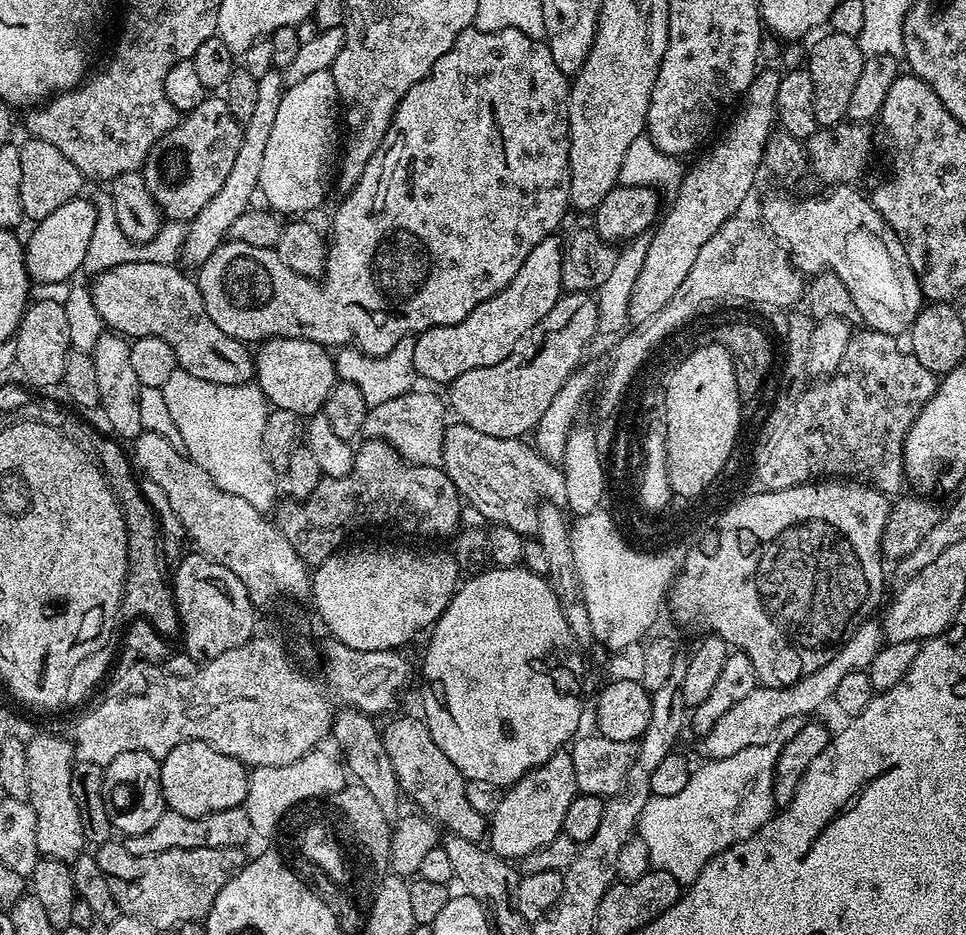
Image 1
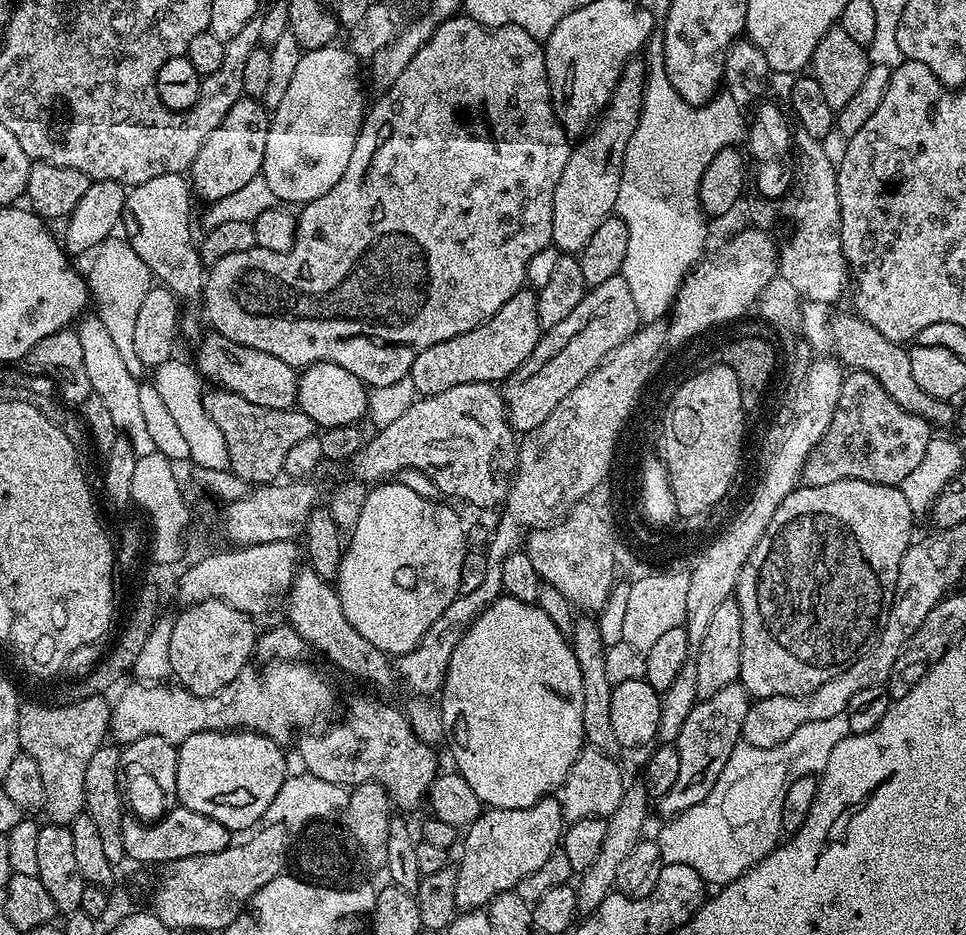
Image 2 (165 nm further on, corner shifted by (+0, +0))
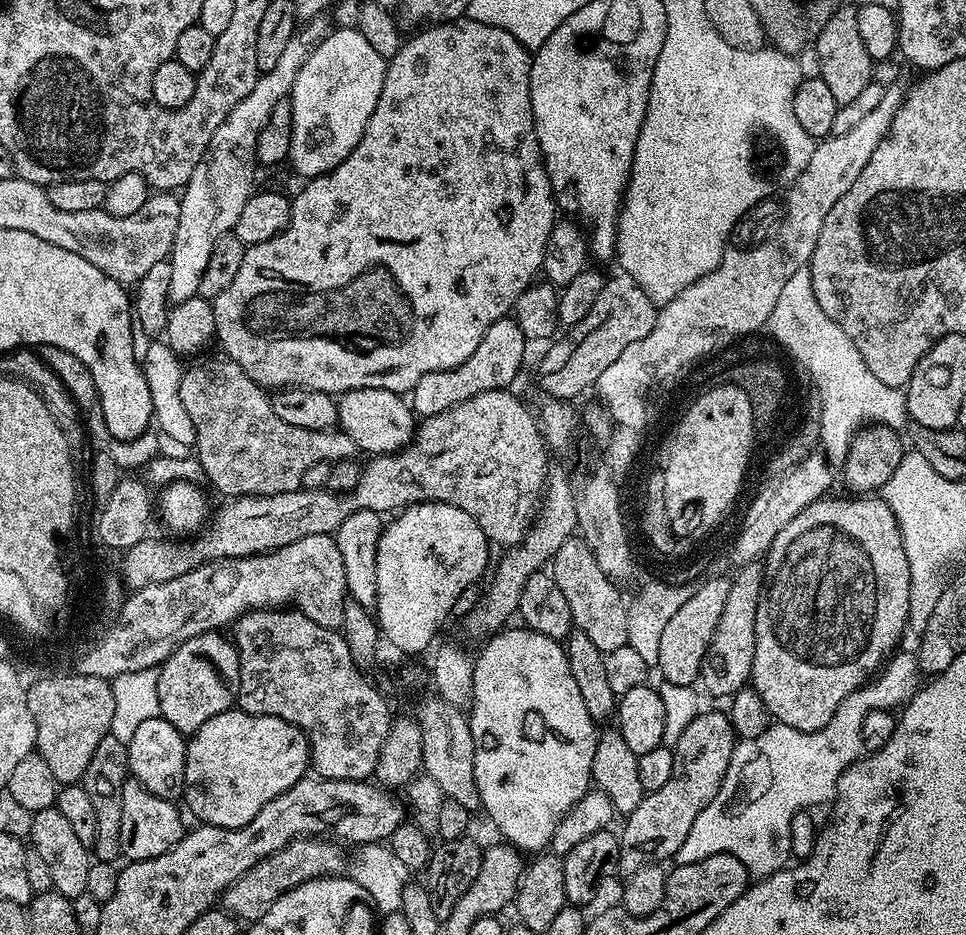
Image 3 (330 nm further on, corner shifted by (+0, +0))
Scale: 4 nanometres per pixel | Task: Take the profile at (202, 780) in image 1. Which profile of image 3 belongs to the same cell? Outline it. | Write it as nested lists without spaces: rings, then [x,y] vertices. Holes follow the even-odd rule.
[[[229,710],[222,714],[214,714],[214,718],[210,718],[210,722],[206,722],[206,726],[202,726],[196,732],[191,733],[190,739],[186,744],[186,770],[184,771],[184,794],[182,800],[183,803],[188,803],[189,810],[197,816],[197,821],[200,824],[213,824],[223,828],[241,828],[246,826],[246,822],[250,822],[250,818],[254,818],[254,814],[258,814],[258,810],[262,810],[262,806],[266,806],[266,802],[278,798],[278,794],[290,790],[290,786],[294,786],[294,782],[304,779],[309,768],[308,739],[301,728],[277,716],[252,716],[249,712]]]

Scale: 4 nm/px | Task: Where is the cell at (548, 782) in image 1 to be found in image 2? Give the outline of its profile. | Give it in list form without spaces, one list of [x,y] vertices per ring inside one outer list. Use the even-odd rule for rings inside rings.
[[[555,795],[544,796],[534,802],[534,806],[518,810],[488,808],[481,811],[462,836],[460,864],[456,868],[457,909],[480,910],[498,894],[513,891],[518,881],[526,878],[526,874],[534,874],[534,870],[561,847],[565,827],[562,806]]]

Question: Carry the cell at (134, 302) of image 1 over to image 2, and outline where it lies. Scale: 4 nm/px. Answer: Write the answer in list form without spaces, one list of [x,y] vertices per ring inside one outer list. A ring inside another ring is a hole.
[[[215,330],[209,333],[196,344],[201,343],[196,348],[194,359],[194,367],[205,381],[246,398],[246,402],[254,402],[254,406],[286,410],[296,404],[296,395],[300,390],[297,369],[282,362],[282,358],[274,358],[274,354],[262,354],[262,350],[230,342],[230,338],[221,336]]]

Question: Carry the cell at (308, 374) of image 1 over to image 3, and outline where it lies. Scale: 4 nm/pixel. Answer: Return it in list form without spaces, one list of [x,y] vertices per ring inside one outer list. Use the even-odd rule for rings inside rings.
[[[377,388],[343,393],[336,405],[336,418],[339,431],[350,434],[361,453],[368,452],[372,456],[387,456],[411,443],[418,423],[409,401],[401,393]]]

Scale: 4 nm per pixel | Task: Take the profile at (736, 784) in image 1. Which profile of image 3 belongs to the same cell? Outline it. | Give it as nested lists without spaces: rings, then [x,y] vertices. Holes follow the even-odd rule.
[[[897,651],[883,667],[884,674],[878,679],[871,679],[854,694],[850,694],[834,710],[834,718],[822,726],[817,732],[794,730],[785,724],[769,723],[765,732],[758,738],[749,740],[737,739],[734,750],[730,754],[730,766],[726,766],[726,778],[722,778],[722,786],[714,798],[710,798],[710,806],[694,818],[694,826],[690,826],[690,834],[686,834],[686,842],[678,846],[674,860],[676,864],[702,862],[714,854],[730,854],[746,866],[749,877],[763,878],[772,876],[789,863],[792,856],[790,846],[790,818],[805,810],[815,809],[815,804],[827,805],[835,801],[836,787],[842,774],[855,760],[861,759],[865,751],[860,727],[863,719],[872,711],[889,711],[899,709],[912,699],[912,695],[921,687],[922,673],[920,663],[911,651]]]

